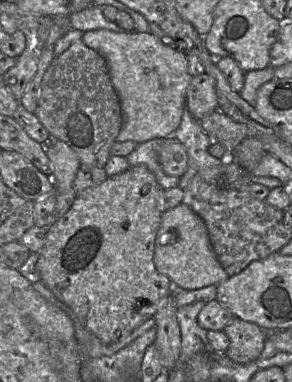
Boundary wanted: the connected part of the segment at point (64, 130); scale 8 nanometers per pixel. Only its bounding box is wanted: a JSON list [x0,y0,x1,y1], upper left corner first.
[35,39,122,168]

